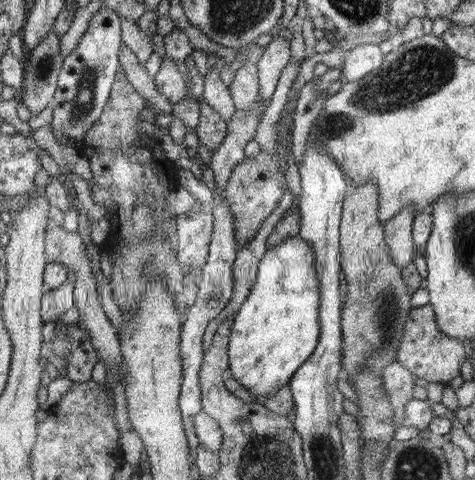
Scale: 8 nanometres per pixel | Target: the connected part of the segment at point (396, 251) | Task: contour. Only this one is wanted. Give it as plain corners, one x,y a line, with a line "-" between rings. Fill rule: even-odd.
410,204
400,211
400,214
384,221
383,224
391,257
400,268
412,263
419,250
412,236
412,225
416,215
415,207

